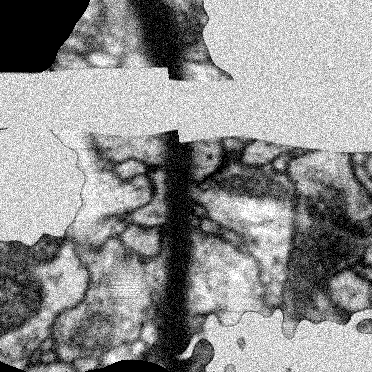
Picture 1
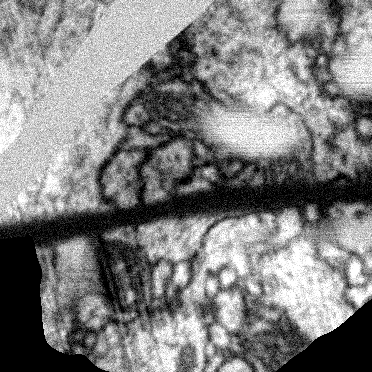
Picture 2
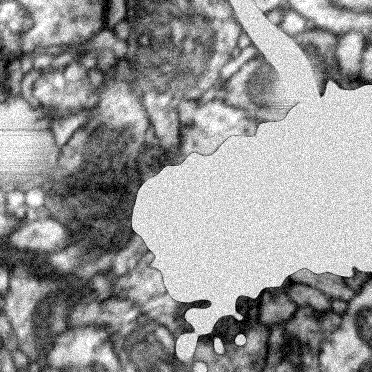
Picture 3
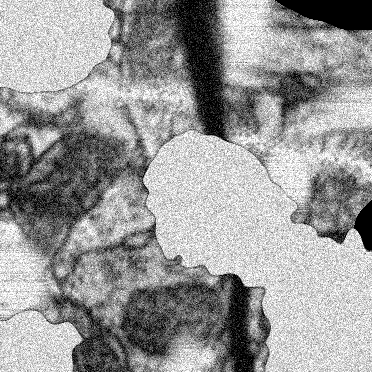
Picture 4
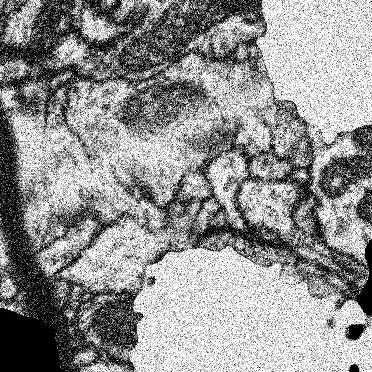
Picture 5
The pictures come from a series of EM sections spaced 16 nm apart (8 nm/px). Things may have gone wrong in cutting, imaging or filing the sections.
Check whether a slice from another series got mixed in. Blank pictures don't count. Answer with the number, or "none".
2

